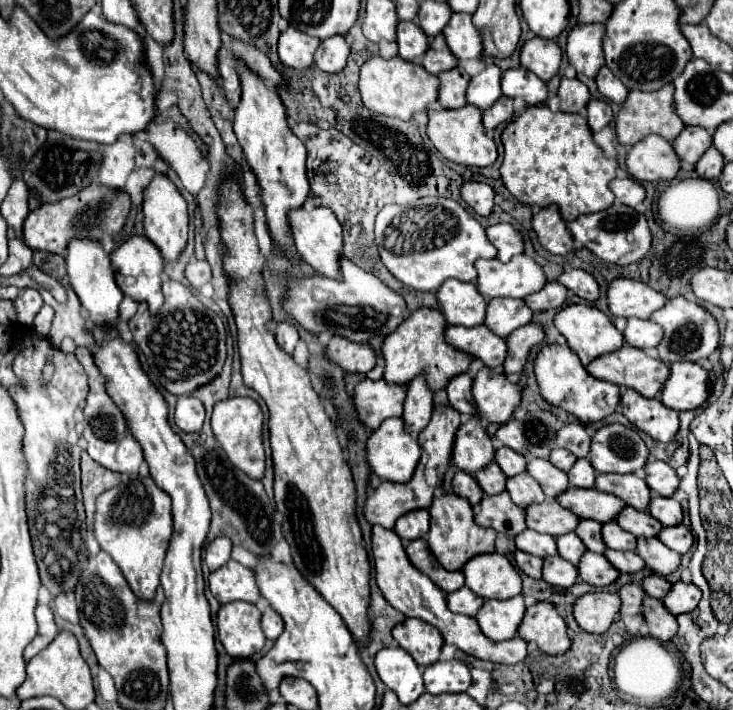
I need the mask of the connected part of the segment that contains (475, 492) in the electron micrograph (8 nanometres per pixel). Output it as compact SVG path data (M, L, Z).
M457 471L455 473L451 487L453 487L453 493L455 495L467 499L471 505L477 505L481 501L481 497L483 497L483 491L479 489L475 477L473 475L467 475L463 471Z

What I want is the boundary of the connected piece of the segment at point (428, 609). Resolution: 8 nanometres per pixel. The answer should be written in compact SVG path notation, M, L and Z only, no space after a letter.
M373 525L371 549L373 549L373 565L375 565L375 583L391 607L401 611L405 617L417 617L417 619L437 627L441 631L445 643L457 645L461 651L465 651L467 655L473 655L477 659L491 661L491 663L507 663L507 665L513 665L513 663L519 663L525 659L527 643L523 639L515 637L515 639L501 641L501 643L491 641L481 633L481 629L473 617L451 613L445 603L445 593L439 587L435 587L435 583L427 575L423 575L419 569L411 567L411 561L407 559L401 539L395 531Z

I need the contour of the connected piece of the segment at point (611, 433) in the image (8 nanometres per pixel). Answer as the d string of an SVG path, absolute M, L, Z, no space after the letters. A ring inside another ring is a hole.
M603 425L591 437L589 461L597 473L637 473L649 451L637 431L625 425Z

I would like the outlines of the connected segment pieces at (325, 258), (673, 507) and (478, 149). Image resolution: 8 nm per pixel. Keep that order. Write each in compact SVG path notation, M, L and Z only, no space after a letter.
M315 207L315 209L295 209L289 211L289 227L291 227L291 235L295 241L295 249L301 255L303 261L307 261L315 273L325 275L325 277L333 277L339 279L339 257L341 257L341 249L343 249L343 229L335 217L335 213L327 207Z
M653 497L647 511L657 519L661 521L663 527L669 527L669 525L679 525L681 519L683 519L683 513L681 513L681 505L679 501L675 501L673 497Z
M465 105L459 109L429 111L427 137L431 139L435 149L453 163L461 163L467 167L487 167L497 159L497 145L493 143L493 139L485 135L485 129L481 123L481 111L471 105Z

